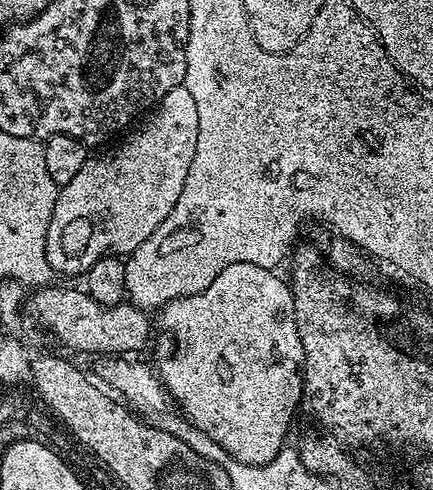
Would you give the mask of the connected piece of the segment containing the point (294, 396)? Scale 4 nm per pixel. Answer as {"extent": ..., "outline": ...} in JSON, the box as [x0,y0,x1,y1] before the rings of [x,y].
{"extent":[157,262,303,464],"outline":[[[235,262],[233,266],[225,266],[217,278],[201,294],[185,296],[176,295],[169,305],[171,311],[171,340],[179,353],[176,356],[167,356],[160,364],[157,364],[157,375],[167,389],[170,399],[179,403],[179,408],[185,419],[197,431],[201,431],[217,442],[217,446],[224,448],[232,460],[242,464],[268,464],[277,458],[279,452],[284,451],[287,440],[287,431],[291,428],[291,419],[295,411],[300,411],[303,403],[303,347],[301,346],[301,334],[297,330],[297,318],[295,317],[295,295],[291,293],[290,283],[279,277],[278,271],[253,266],[249,262]]]}

